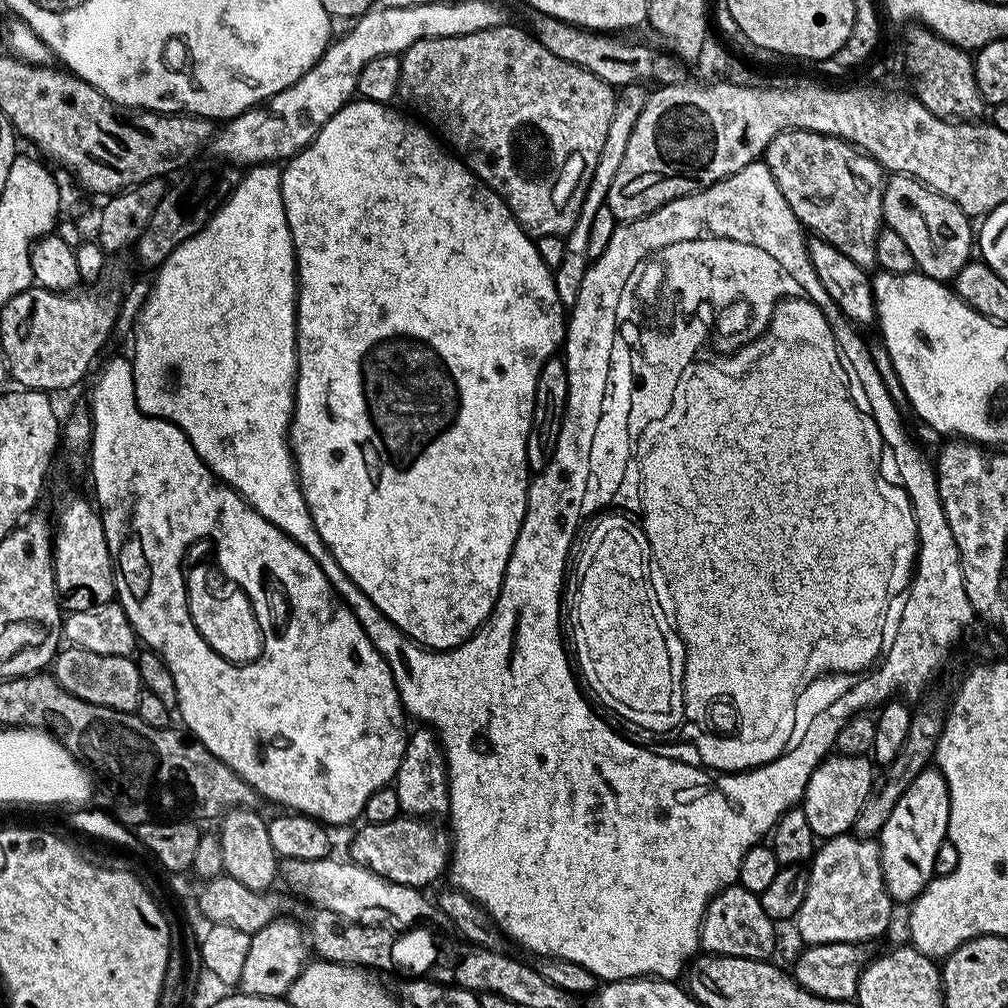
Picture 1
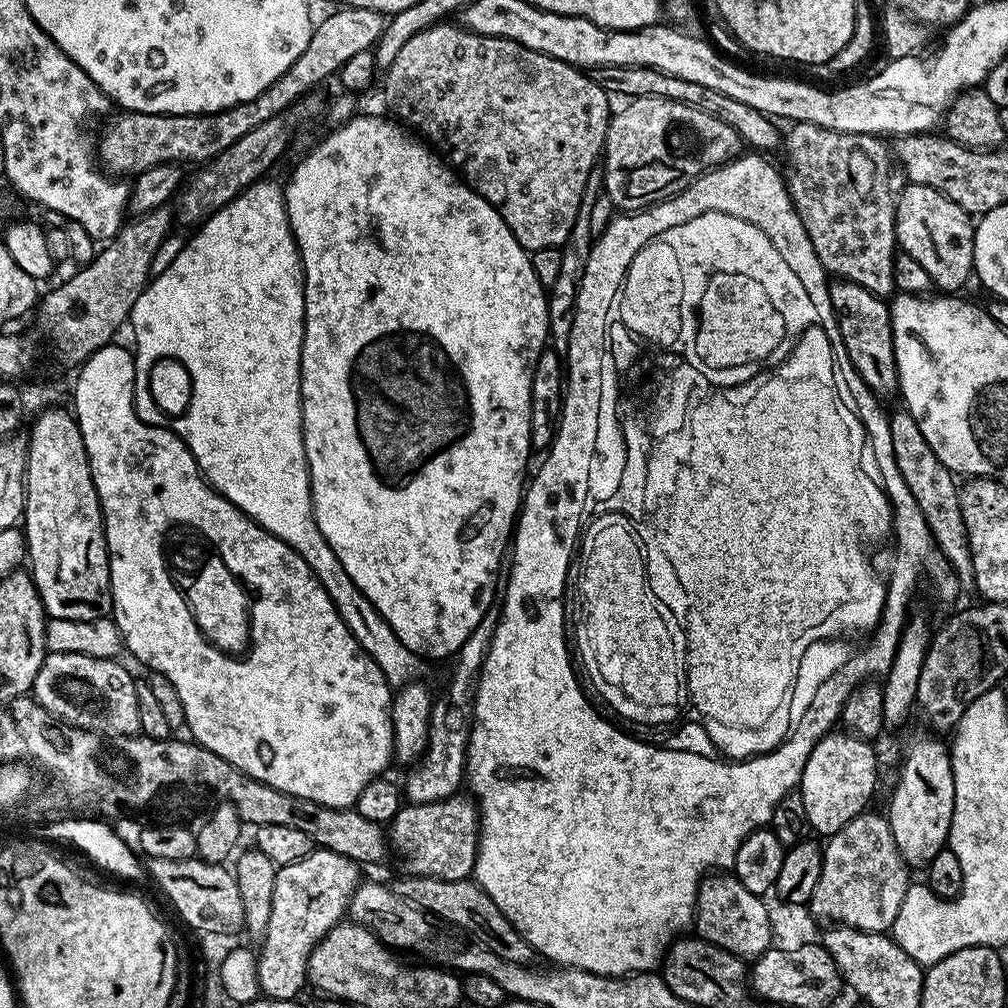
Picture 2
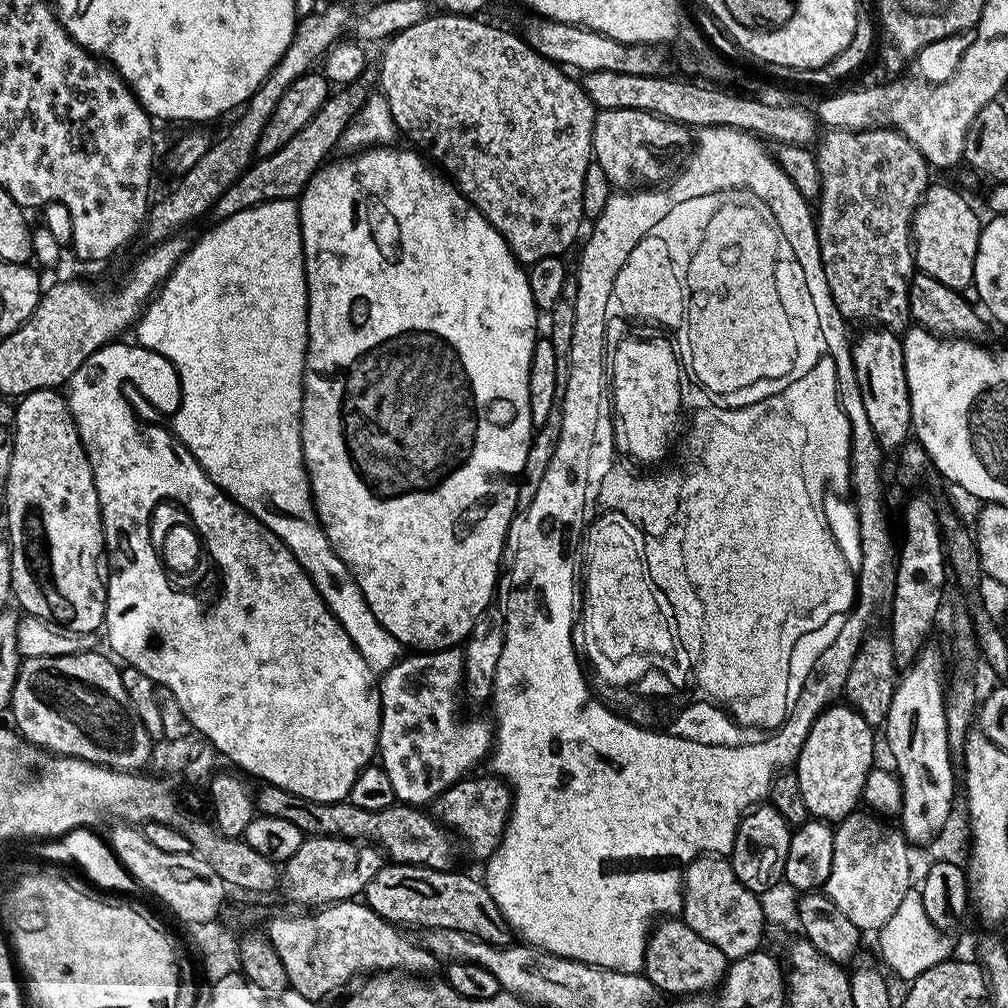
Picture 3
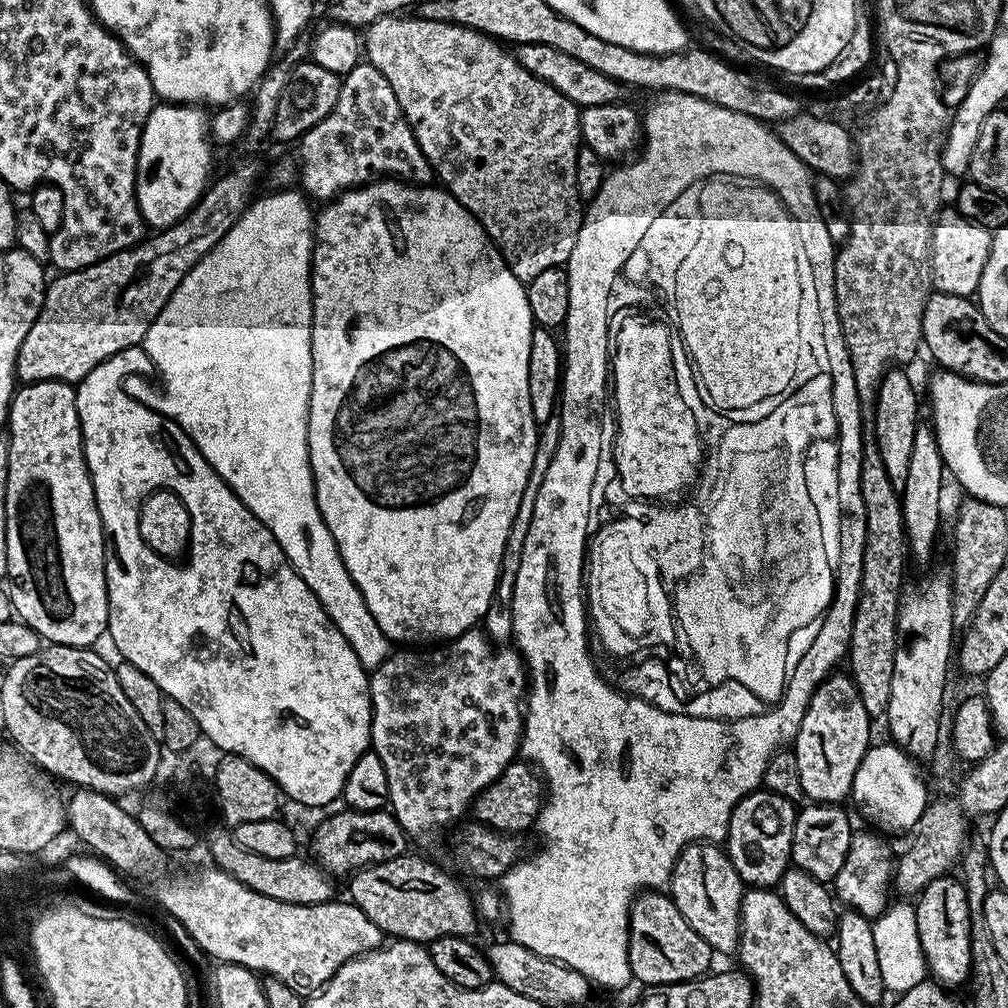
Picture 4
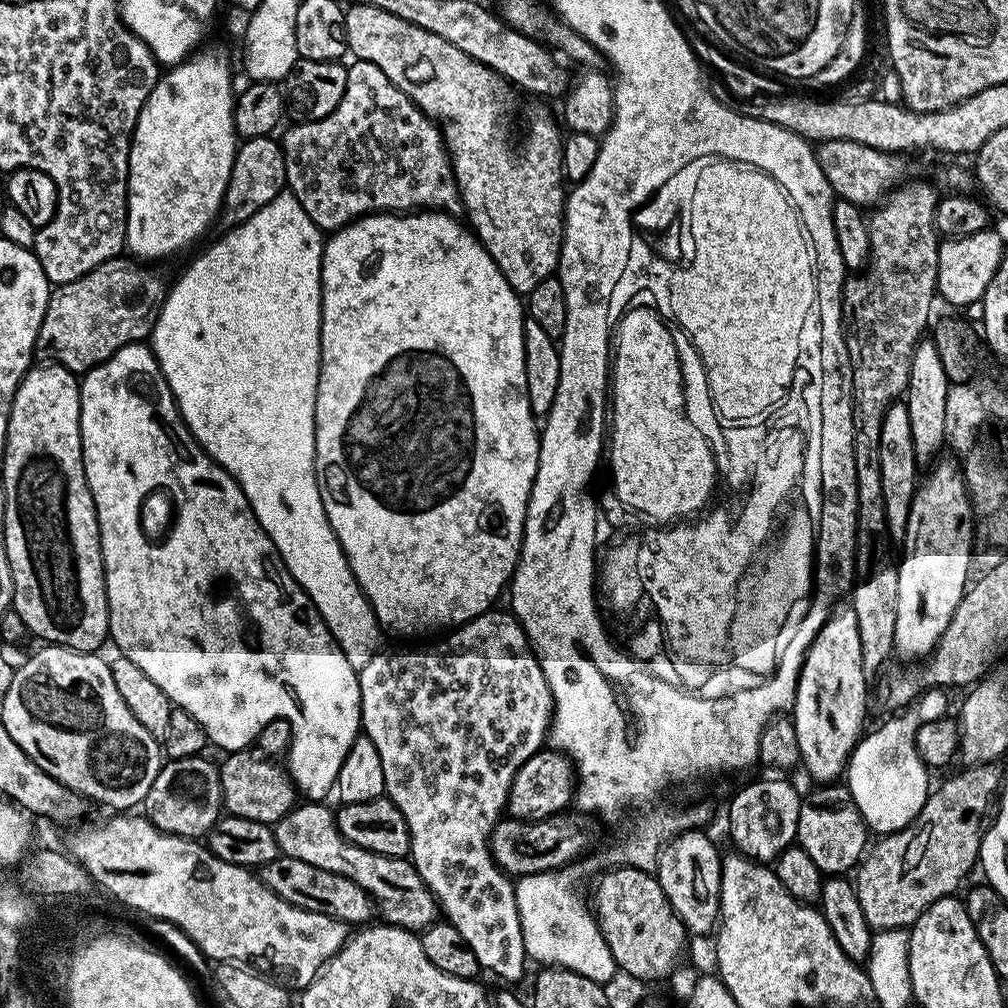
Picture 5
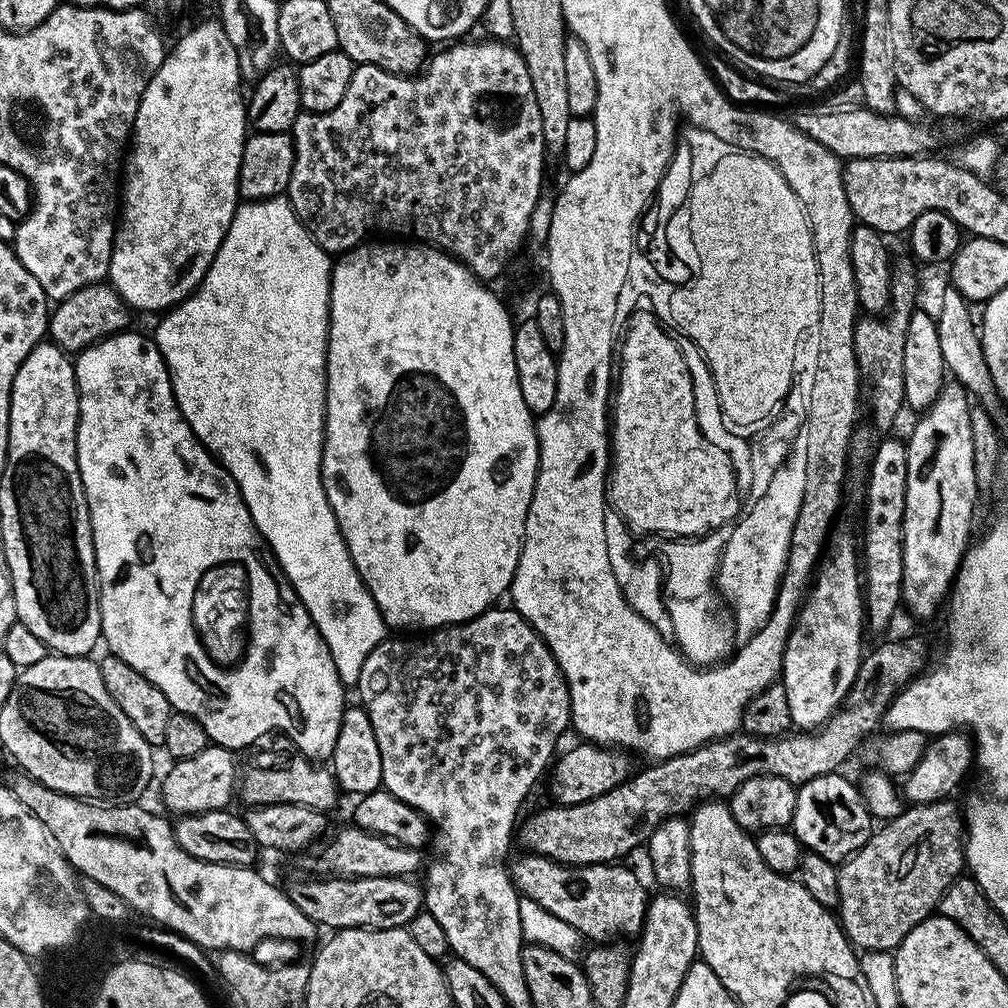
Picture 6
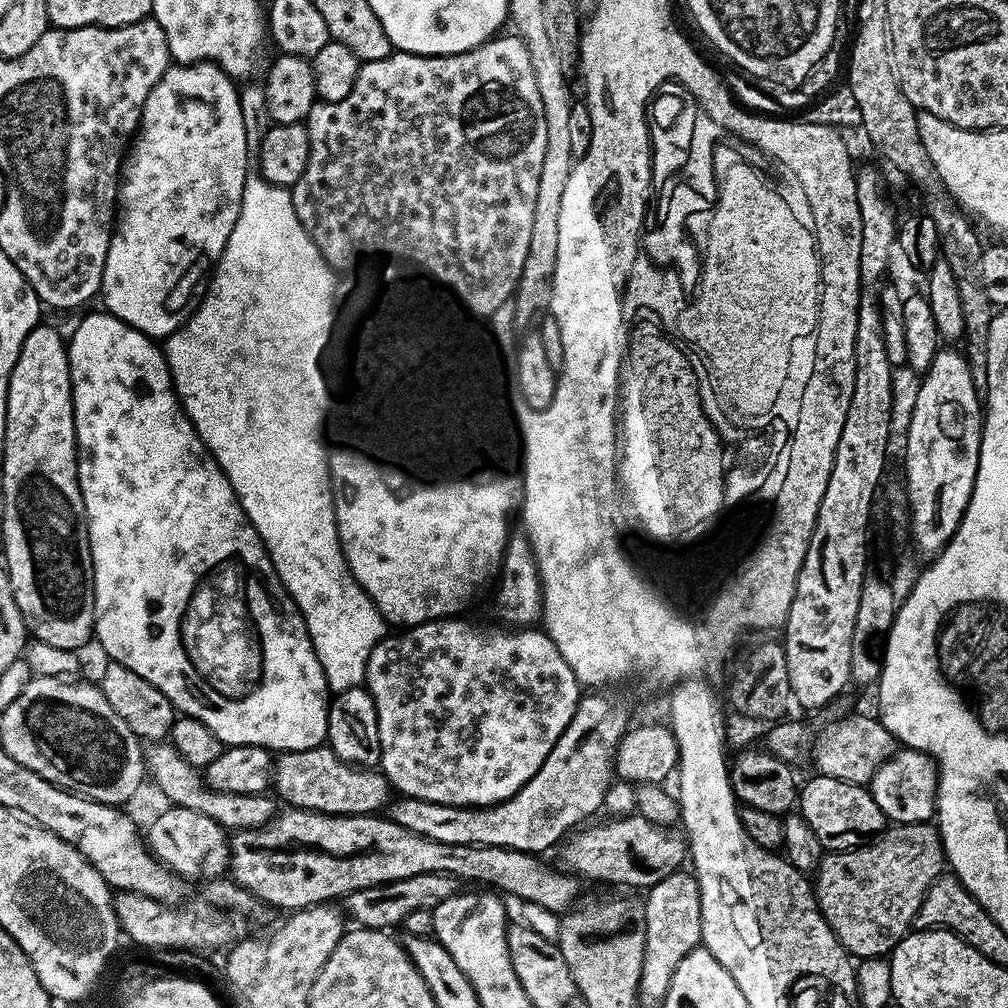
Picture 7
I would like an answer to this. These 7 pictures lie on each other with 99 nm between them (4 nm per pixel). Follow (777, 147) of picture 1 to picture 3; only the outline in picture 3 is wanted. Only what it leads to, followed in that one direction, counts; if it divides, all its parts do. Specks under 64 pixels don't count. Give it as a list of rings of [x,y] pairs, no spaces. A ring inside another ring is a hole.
[[[891,126],[824,133],[814,148],[818,174],[822,174],[822,190],[814,215],[818,250],[822,250],[822,266],[826,270],[826,282],[830,282],[830,294],[845,321],[865,320],[865,325],[883,326],[889,332],[903,333],[910,324],[908,284],[917,271],[912,247],[912,215],[930,183],[929,162],[916,146]]]

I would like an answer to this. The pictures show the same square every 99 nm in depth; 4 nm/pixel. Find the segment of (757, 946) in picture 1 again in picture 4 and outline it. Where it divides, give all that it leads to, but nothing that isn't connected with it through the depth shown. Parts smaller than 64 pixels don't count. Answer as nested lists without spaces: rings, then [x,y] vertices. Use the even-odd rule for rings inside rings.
[[[716,842],[688,844],[672,867],[670,895],[682,910],[682,918],[708,943],[713,953],[735,953],[740,946],[740,907],[746,885],[730,862],[727,851]]]

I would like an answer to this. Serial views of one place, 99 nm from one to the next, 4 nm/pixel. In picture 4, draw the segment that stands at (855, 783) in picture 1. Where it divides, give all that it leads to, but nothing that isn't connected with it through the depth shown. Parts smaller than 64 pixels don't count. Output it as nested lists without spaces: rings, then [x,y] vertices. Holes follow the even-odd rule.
[[[829,674],[810,698],[810,706],[802,718],[802,726],[794,741],[794,751],[798,758],[798,774],[802,774],[802,790],[809,801],[817,804],[840,804],[849,799],[859,763],[862,762],[872,740],[870,738],[873,721],[869,717],[866,706],[862,706],[862,698],[858,694],[855,682],[851,675],[836,675]]]

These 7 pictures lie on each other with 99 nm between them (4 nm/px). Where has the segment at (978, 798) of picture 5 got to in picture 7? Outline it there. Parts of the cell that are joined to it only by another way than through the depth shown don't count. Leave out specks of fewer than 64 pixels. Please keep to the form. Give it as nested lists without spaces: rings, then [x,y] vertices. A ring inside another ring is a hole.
[[[935,823],[926,824],[898,824],[889,827],[880,833],[875,840],[863,844],[861,848],[849,848],[847,852],[829,851],[820,860],[820,867],[814,873],[814,895],[816,898],[816,907],[826,918],[830,930],[840,939],[840,945],[845,948],[853,957],[856,958],[884,958],[896,947],[896,943],[902,937],[907,936],[910,929],[915,925],[916,915],[926,898],[926,890],[932,885],[938,877],[942,875],[946,868],[944,859],[944,844],[940,841],[940,829]]]

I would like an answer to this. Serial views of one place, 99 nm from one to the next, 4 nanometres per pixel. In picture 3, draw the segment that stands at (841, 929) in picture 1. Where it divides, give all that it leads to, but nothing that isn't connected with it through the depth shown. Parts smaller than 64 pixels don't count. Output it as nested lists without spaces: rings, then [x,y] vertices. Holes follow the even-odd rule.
[[[852,812],[835,827],[834,857],[823,891],[861,932],[878,932],[912,890],[906,855],[909,843],[897,827],[882,824],[879,817],[862,812]]]

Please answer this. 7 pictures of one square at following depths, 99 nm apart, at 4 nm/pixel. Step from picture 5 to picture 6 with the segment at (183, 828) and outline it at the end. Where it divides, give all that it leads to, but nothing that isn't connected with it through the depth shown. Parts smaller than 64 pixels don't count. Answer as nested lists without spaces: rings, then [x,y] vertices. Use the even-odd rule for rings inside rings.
[[[209,743],[202,754],[194,758],[176,761],[176,765],[162,784],[161,802],[165,813],[173,812],[173,817],[201,816],[203,812],[219,812],[227,809],[228,804],[238,792],[237,753],[220,744]]]

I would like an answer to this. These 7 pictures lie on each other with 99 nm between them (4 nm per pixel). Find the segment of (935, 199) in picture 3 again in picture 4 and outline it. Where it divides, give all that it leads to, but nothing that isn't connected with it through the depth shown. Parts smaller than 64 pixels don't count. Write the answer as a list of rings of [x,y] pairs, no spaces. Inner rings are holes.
[[[955,210],[949,212],[949,216],[945,220],[937,219],[932,226],[932,287],[937,292],[972,298],[977,295],[980,287],[982,270],[986,266],[986,258],[990,254],[992,245],[992,232],[964,219]]]

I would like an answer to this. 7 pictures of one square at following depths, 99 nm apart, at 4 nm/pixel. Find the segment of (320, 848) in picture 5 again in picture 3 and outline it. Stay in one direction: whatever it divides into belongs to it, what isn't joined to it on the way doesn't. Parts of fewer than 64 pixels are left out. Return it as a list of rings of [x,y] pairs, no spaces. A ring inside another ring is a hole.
[[[388,862],[382,870],[378,870],[378,874],[374,874],[370,886],[366,886],[362,893],[362,900],[389,924],[409,924],[410,927],[420,927],[421,930],[441,928],[462,931],[483,943],[511,945],[514,933],[502,910],[498,910],[494,898],[490,898],[488,887],[477,877],[475,880],[460,871],[443,872],[413,864]]]

